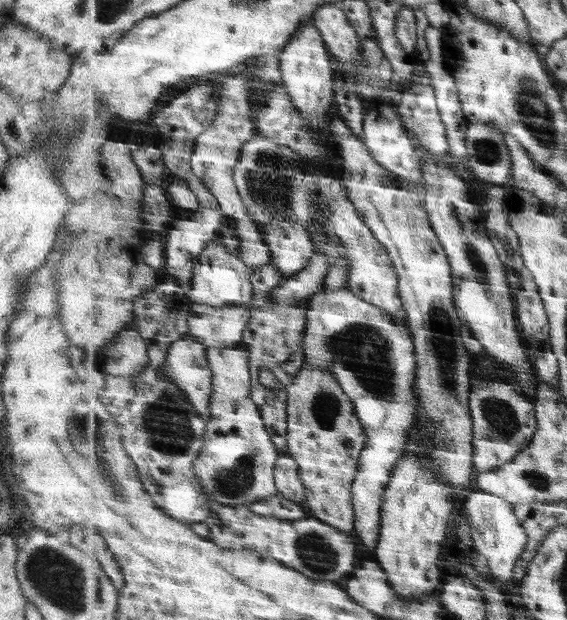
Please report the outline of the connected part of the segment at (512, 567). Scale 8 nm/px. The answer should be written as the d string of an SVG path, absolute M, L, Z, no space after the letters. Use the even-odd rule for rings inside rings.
M476 489L467 497L465 506L468 517L472 519L472 537L476 541L476 547L488 559L491 573L503 586L507 581L515 581L517 564L523 559L529 542L527 528L516 513L516 505L492 492Z

